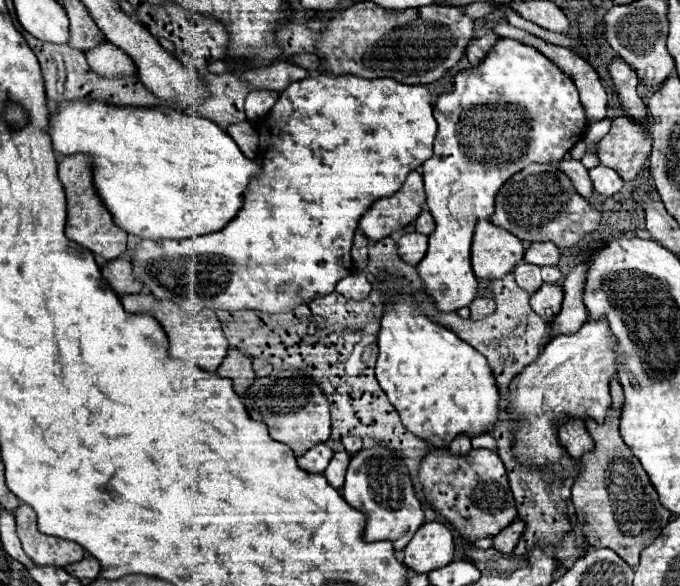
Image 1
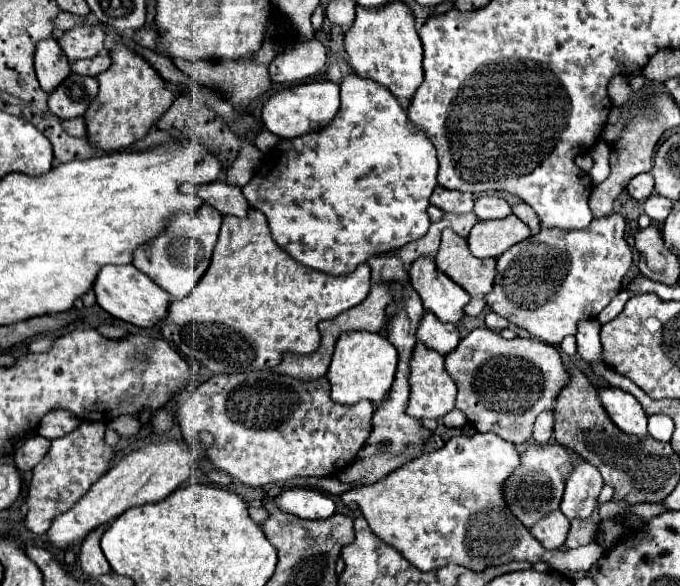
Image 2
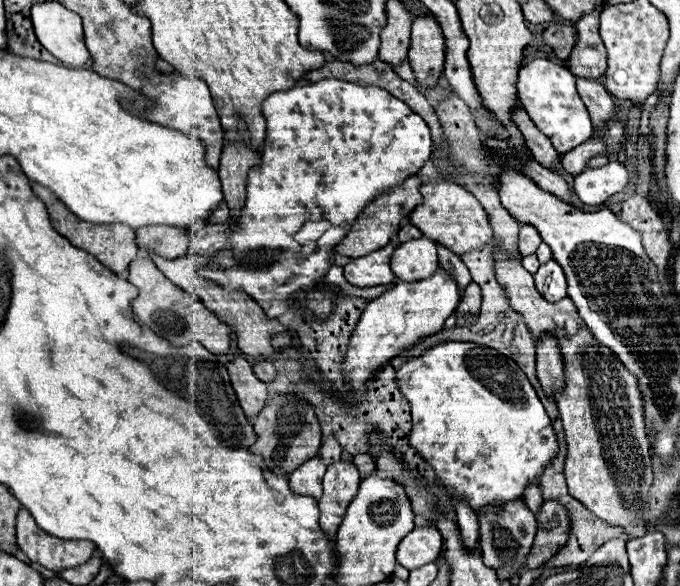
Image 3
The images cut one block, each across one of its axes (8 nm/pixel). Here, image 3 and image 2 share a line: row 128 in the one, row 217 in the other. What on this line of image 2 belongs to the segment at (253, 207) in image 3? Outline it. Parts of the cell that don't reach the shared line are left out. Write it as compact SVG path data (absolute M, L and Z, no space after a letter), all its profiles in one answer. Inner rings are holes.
M350 74L340 84L340 96L342 96L342 106L340 106L340 112L336 114L334 122L330 122L330 126L326 126L320 132L304 134L304 136L298 136L292 140L280 140L280 144L262 162L256 176L242 188L242 194L246 196L250 206L260 210L268 218L272 238L284 252L288 252L298 264L308 266L318 272L324 272L324 274L332 274L332 276L350 274L356 270L358 264L364 264L368 258L382 256L382 254L392 252L412 240L422 238L426 234L426 230L430 228L430 218L426 214L426 208L430 206L430 196L432 196L434 188L438 186L438 182L436 182L438 160L436 160L434 144L426 138L424 132L420 132L414 124L408 122L406 110L398 104L398 100L390 94L390 90L386 90L382 84L378 84L374 80L364 80L364 78L358 78L356 74Z

